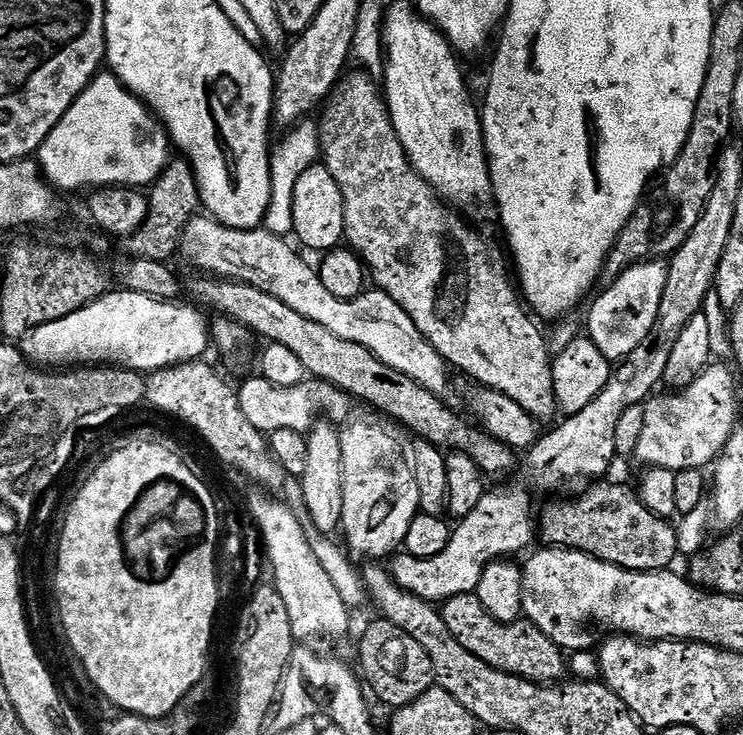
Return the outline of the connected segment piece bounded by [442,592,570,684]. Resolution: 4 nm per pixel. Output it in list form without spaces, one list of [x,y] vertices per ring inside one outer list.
[[[475,592],[458,594],[443,601],[442,615],[446,630],[450,630],[450,634],[454,634],[454,638],[458,638],[458,642],[462,642],[462,646],[466,646],[470,654],[482,658],[482,662],[486,662],[494,670],[535,684],[560,682],[569,675],[570,664],[566,659],[565,649],[557,641],[551,640],[526,618],[518,619],[512,624],[498,622],[480,607],[480,600]]]

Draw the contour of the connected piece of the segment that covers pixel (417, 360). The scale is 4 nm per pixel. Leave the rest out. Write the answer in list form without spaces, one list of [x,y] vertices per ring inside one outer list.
[[[200,214],[186,226],[182,241],[182,256],[185,256],[196,267],[193,269],[199,270],[201,273],[221,278],[229,276],[237,280],[246,280],[249,284],[261,283],[262,278],[260,276],[266,275],[271,270],[272,256],[276,256],[281,270],[284,271],[284,281],[278,286],[275,285],[274,291],[282,302],[286,302],[286,306],[290,306],[290,310],[298,310],[298,314],[306,314],[306,318],[326,326],[326,330],[330,330],[330,334],[338,334],[338,338],[346,338],[350,342],[358,342],[358,346],[366,346],[366,350],[373,352],[386,366],[406,374],[406,378],[414,378],[414,382],[418,382],[435,396],[447,397],[449,364],[441,358],[435,346],[424,337],[422,330],[418,330],[418,326],[414,326],[410,314],[406,314],[406,310],[402,310],[402,306],[398,306],[398,302],[394,302],[394,298],[390,298],[385,292],[379,290],[365,290],[353,300],[334,298],[334,294],[330,294],[330,290],[326,290],[326,286],[322,286],[319,275],[314,274],[313,269],[311,272],[310,269],[304,268],[302,261],[296,260],[291,246],[287,244],[288,242],[287,239],[275,236],[273,232],[267,231],[263,227],[251,230],[228,228],[217,220]]]

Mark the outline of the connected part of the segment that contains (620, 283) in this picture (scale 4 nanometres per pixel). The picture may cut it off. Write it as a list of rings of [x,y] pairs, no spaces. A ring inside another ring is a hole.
[[[648,258],[641,263],[632,264],[625,268],[624,272],[611,281],[612,285],[597,298],[588,312],[588,328],[586,335],[606,354],[606,358],[613,362],[619,362],[625,356],[629,356],[635,348],[650,334],[654,322],[658,316],[658,306],[662,304],[662,290],[666,290],[666,274],[668,273],[667,263],[660,258]]]

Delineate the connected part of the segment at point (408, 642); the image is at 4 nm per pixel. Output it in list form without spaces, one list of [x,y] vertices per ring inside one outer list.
[[[383,618],[376,621],[360,636],[360,668],[359,675],[366,685],[367,691],[384,704],[389,704],[389,709],[395,710],[414,702],[426,690],[436,684],[434,666],[430,662],[430,654],[406,634],[398,626]]]

